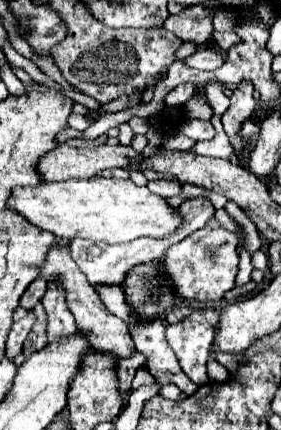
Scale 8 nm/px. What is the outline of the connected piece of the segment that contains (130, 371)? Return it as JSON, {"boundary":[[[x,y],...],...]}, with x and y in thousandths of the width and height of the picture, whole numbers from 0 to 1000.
{"boundary":[[[477,819],[463,833],[448,837],[420,837],[413,847],[413,884],[420,884],[420,912],[434,916],[434,926],[448,926],[463,916],[463,888],[477,879],[477,865],[520,842],[520,828],[505,828],[498,819]]]}

